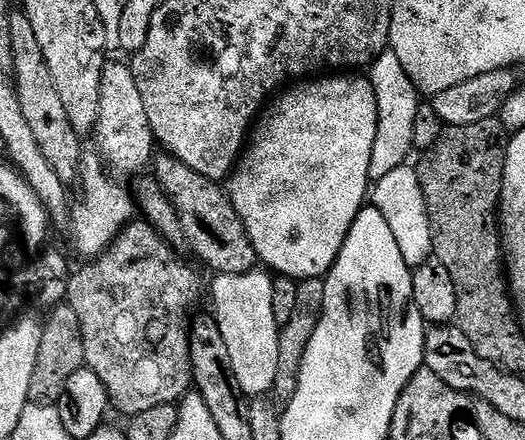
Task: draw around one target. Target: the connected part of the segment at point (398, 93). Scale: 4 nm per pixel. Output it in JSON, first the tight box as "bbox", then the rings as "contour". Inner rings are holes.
{"bbox":[367,50,423,182],"contour":[[[387,50],[381,57],[374,60],[368,69],[367,78],[375,90],[375,102],[379,106],[379,126],[375,130],[375,147],[371,150],[370,181],[376,182],[391,174],[391,170],[406,167],[409,155],[414,155],[415,149],[415,114],[423,103],[417,91],[415,82],[407,78],[407,70],[399,63],[399,57],[393,51]]]}

